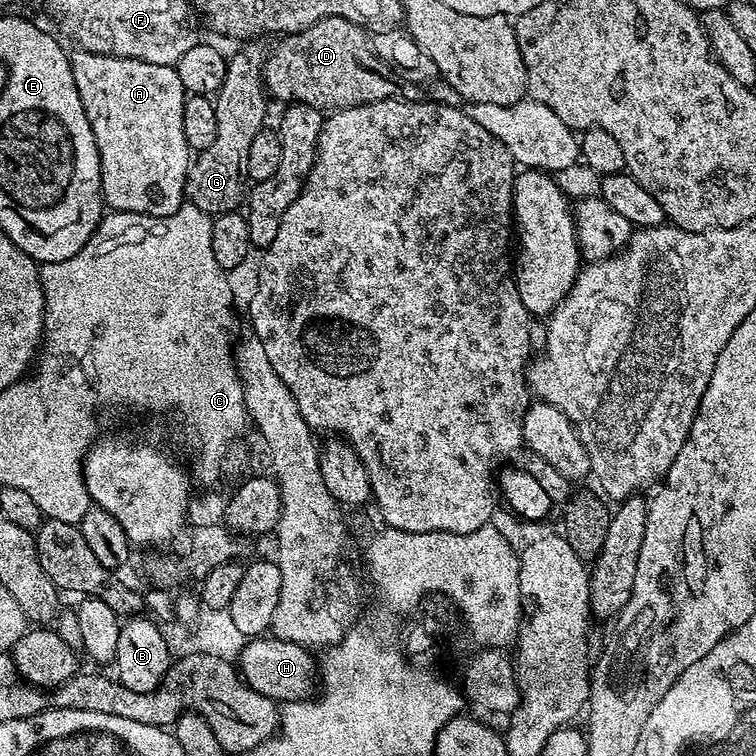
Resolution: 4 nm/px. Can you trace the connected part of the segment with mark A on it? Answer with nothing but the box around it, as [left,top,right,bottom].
[71,50,190,215]

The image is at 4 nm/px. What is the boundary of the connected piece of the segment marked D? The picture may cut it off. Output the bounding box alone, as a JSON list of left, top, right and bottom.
[264,18,397,114]

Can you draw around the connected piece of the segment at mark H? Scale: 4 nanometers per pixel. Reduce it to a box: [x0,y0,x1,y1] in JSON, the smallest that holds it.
[238,634,318,702]

